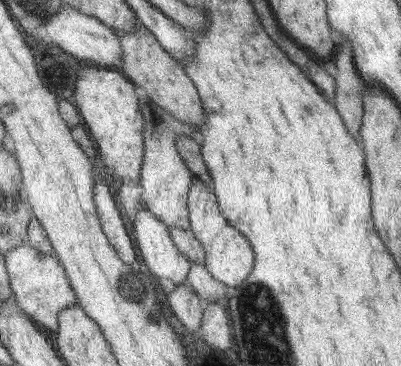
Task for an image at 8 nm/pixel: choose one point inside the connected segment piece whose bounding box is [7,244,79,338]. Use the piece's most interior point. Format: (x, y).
(42, 288)

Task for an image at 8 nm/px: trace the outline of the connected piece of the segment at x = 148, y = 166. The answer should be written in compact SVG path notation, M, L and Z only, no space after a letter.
M147 94L141 100L143 114L147 118L145 128L145 164L141 172L141 186L143 186L143 200L141 204L151 210L161 222L165 222L171 230L175 226L189 230L191 228L191 210L189 210L189 194L197 180L197 174L185 164L181 154L177 152L179 136L191 136L199 140L199 132L195 126L181 122L173 114L161 110L153 98Z

